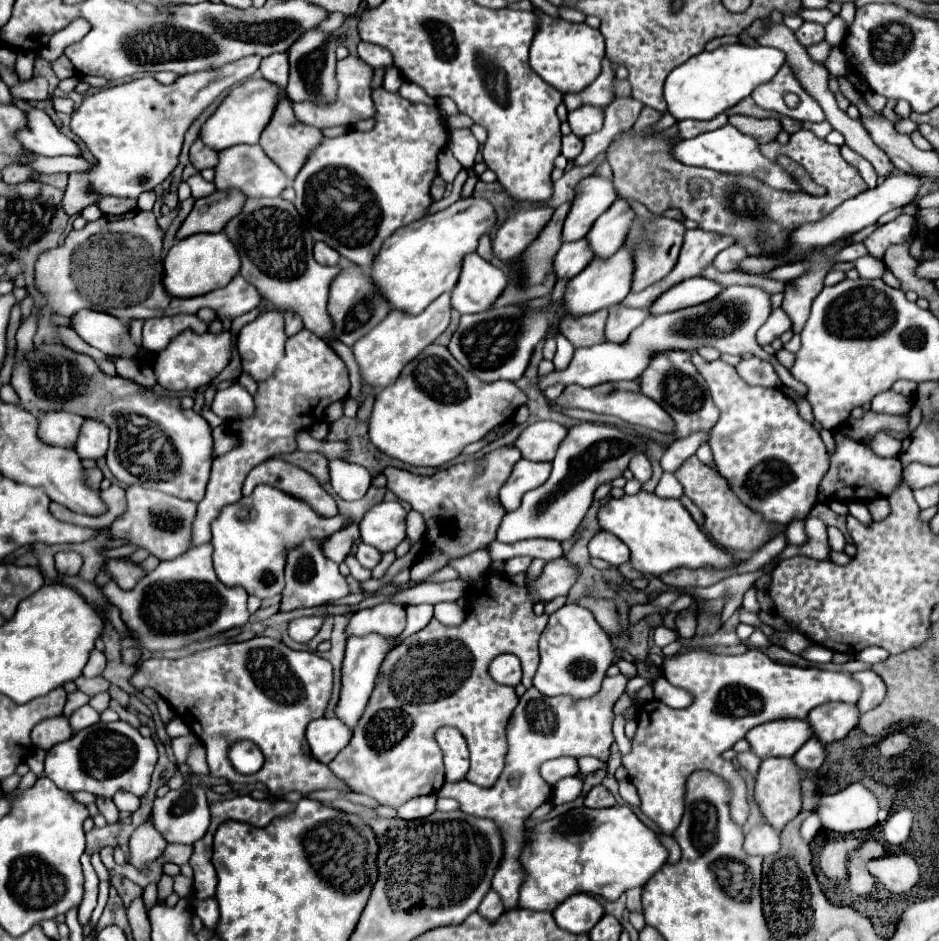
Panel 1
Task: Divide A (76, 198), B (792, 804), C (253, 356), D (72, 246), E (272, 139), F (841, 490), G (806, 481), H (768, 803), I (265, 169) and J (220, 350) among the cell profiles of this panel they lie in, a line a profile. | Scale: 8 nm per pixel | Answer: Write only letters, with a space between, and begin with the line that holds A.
A
B H
C
D
E
F
G
I
J

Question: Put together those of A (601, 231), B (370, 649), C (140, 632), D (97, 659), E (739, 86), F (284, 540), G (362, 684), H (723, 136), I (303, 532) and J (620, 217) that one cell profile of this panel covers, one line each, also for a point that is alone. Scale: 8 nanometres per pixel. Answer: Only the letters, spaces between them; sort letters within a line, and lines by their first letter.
A J
B G
C
D
E
F I
H

